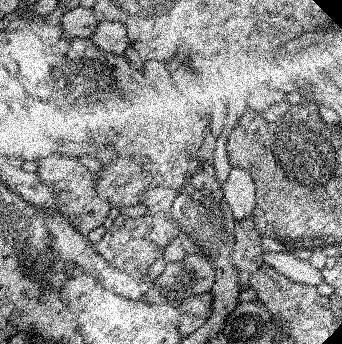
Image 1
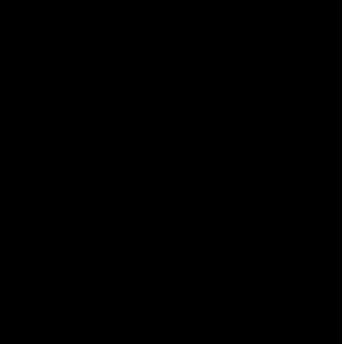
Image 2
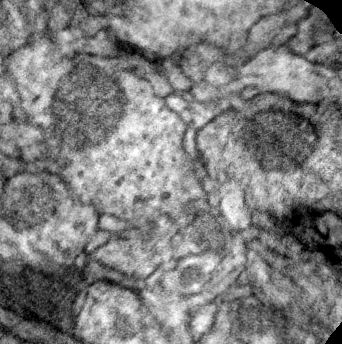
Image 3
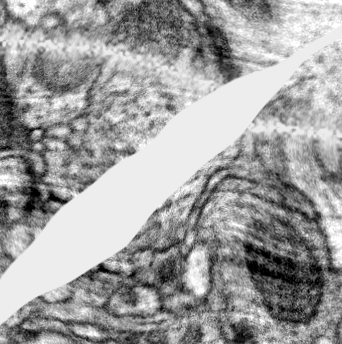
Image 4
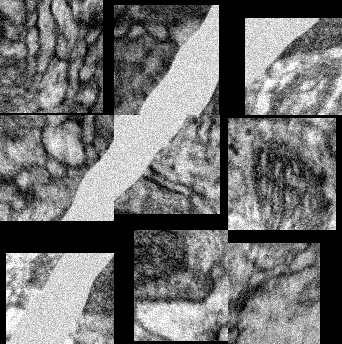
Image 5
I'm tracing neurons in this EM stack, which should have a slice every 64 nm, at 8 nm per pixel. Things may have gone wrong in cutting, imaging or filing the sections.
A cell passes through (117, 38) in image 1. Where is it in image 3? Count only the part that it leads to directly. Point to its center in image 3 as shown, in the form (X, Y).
(101, 45)

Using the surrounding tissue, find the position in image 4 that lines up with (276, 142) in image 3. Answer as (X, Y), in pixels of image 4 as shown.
(284, 277)

